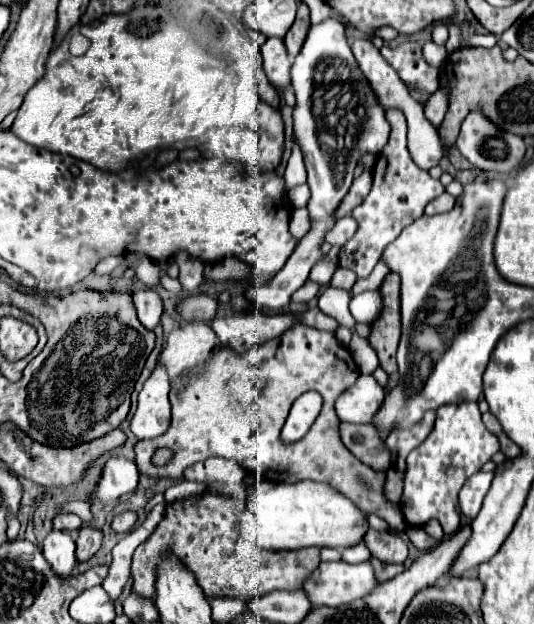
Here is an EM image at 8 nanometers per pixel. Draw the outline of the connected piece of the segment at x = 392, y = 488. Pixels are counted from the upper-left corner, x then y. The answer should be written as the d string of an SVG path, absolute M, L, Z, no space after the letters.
M390 467L388 469L388 479L386 479L386 497L392 503L398 503L400 495L402 495L402 489L404 489L404 471Z

